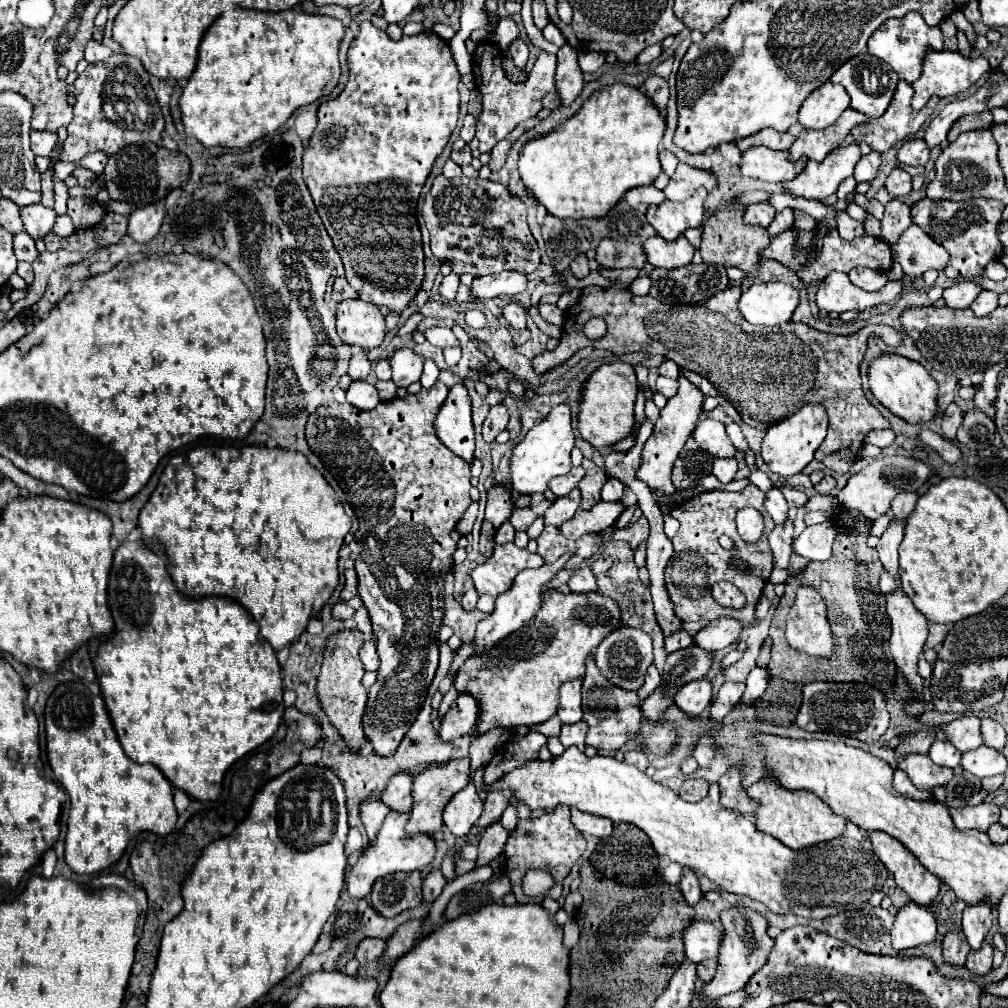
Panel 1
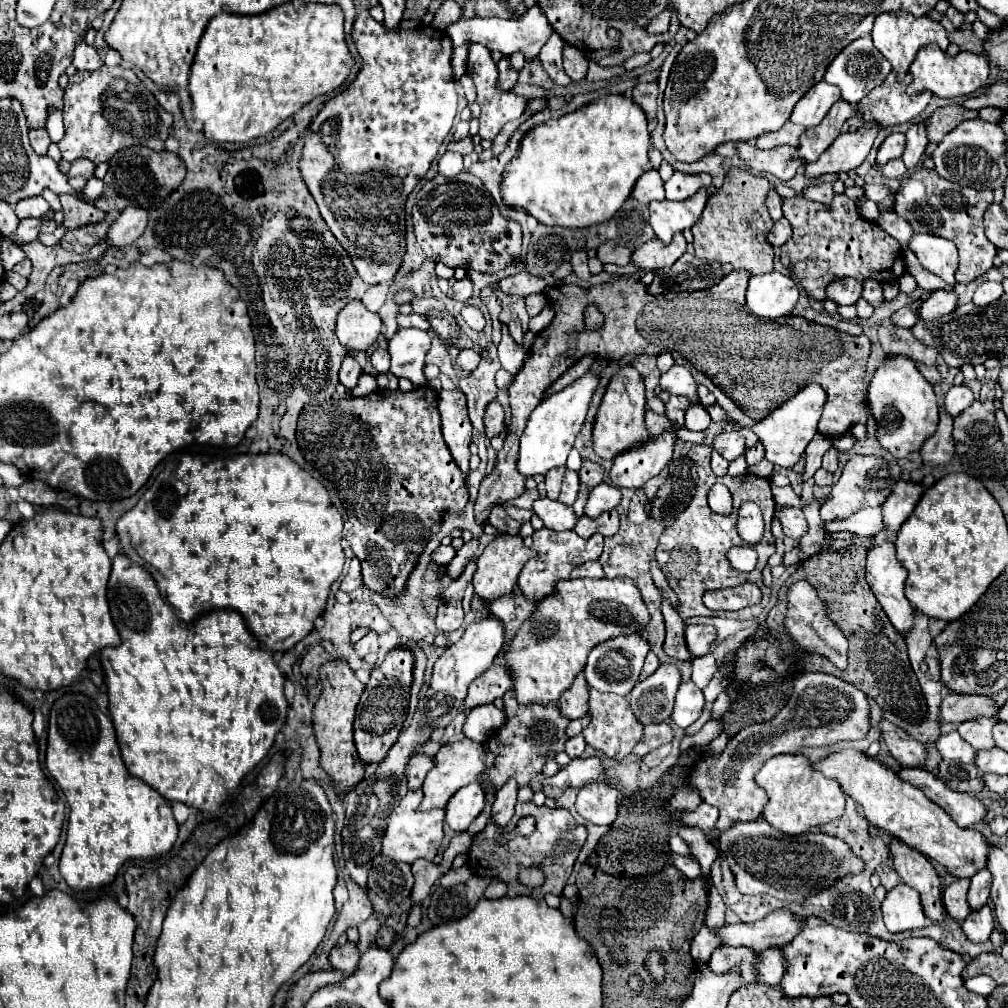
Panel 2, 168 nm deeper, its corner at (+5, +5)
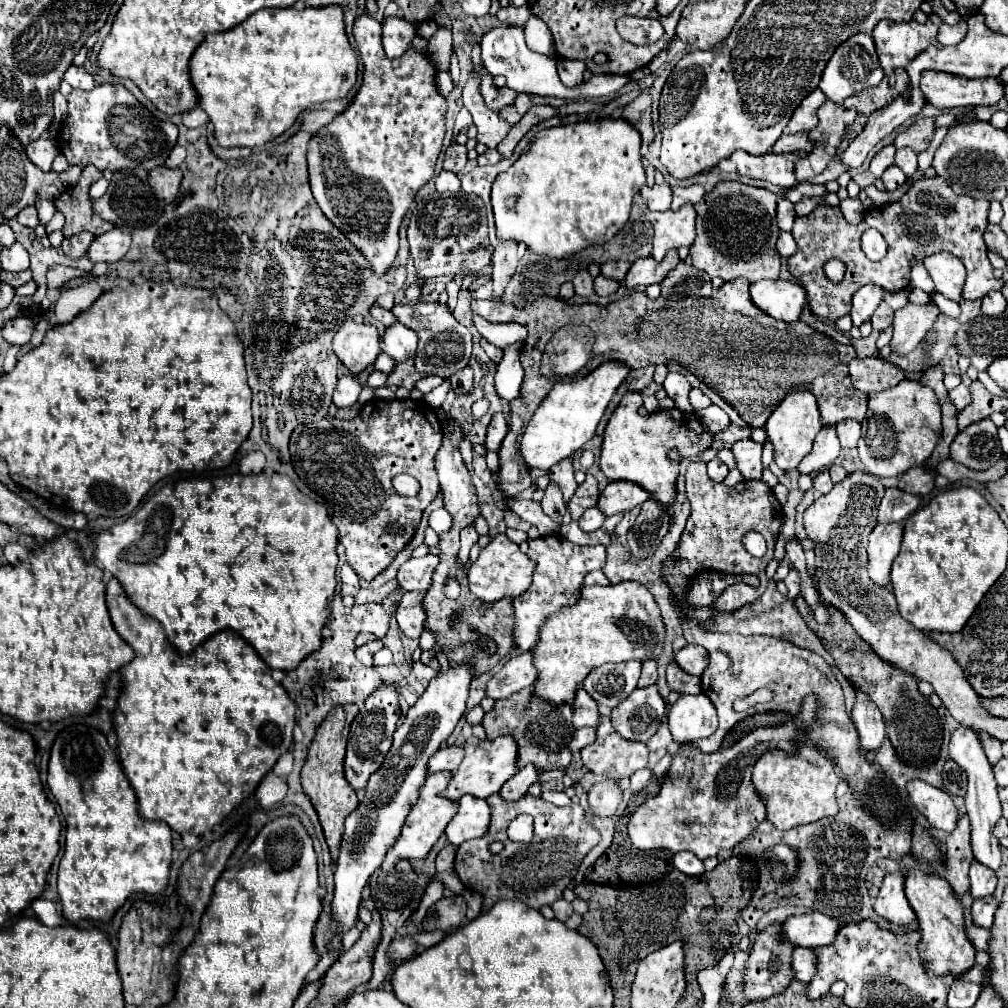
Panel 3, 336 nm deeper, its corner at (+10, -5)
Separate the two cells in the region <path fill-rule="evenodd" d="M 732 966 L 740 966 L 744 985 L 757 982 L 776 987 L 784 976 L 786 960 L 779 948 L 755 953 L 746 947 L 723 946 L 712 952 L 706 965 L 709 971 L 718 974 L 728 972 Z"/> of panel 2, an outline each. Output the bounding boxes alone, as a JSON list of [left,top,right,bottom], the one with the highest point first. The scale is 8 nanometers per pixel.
[[706,946,757,984],[755,948,786,987]]

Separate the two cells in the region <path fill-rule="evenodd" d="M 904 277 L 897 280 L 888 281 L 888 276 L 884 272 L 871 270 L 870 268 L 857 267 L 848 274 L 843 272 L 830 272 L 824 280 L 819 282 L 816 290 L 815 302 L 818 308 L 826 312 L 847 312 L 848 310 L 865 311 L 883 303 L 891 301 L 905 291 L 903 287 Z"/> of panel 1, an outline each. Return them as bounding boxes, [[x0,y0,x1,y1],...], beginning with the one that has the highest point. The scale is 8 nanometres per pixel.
[[848,267,888,292],[815,272,905,312]]

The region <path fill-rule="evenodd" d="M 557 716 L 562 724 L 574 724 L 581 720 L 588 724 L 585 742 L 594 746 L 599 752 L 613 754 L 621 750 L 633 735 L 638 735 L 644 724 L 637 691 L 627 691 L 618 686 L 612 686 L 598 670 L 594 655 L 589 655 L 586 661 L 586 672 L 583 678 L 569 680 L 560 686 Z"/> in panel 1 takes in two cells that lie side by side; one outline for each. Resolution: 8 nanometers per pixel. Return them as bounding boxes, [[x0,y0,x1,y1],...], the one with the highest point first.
[[582,655,644,754],[557,679,583,724]]

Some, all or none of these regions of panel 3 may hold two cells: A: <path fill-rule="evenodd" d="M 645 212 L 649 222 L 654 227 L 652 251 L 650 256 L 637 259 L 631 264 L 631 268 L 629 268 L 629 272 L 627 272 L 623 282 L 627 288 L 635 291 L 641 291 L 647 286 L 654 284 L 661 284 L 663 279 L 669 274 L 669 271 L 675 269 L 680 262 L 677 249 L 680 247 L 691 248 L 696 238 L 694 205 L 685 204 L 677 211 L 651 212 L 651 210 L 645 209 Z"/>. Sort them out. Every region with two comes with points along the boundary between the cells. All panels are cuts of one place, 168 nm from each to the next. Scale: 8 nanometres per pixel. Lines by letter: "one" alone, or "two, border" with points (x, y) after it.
A: two, border (676, 250), (671, 248), (659, 262), (649, 256)

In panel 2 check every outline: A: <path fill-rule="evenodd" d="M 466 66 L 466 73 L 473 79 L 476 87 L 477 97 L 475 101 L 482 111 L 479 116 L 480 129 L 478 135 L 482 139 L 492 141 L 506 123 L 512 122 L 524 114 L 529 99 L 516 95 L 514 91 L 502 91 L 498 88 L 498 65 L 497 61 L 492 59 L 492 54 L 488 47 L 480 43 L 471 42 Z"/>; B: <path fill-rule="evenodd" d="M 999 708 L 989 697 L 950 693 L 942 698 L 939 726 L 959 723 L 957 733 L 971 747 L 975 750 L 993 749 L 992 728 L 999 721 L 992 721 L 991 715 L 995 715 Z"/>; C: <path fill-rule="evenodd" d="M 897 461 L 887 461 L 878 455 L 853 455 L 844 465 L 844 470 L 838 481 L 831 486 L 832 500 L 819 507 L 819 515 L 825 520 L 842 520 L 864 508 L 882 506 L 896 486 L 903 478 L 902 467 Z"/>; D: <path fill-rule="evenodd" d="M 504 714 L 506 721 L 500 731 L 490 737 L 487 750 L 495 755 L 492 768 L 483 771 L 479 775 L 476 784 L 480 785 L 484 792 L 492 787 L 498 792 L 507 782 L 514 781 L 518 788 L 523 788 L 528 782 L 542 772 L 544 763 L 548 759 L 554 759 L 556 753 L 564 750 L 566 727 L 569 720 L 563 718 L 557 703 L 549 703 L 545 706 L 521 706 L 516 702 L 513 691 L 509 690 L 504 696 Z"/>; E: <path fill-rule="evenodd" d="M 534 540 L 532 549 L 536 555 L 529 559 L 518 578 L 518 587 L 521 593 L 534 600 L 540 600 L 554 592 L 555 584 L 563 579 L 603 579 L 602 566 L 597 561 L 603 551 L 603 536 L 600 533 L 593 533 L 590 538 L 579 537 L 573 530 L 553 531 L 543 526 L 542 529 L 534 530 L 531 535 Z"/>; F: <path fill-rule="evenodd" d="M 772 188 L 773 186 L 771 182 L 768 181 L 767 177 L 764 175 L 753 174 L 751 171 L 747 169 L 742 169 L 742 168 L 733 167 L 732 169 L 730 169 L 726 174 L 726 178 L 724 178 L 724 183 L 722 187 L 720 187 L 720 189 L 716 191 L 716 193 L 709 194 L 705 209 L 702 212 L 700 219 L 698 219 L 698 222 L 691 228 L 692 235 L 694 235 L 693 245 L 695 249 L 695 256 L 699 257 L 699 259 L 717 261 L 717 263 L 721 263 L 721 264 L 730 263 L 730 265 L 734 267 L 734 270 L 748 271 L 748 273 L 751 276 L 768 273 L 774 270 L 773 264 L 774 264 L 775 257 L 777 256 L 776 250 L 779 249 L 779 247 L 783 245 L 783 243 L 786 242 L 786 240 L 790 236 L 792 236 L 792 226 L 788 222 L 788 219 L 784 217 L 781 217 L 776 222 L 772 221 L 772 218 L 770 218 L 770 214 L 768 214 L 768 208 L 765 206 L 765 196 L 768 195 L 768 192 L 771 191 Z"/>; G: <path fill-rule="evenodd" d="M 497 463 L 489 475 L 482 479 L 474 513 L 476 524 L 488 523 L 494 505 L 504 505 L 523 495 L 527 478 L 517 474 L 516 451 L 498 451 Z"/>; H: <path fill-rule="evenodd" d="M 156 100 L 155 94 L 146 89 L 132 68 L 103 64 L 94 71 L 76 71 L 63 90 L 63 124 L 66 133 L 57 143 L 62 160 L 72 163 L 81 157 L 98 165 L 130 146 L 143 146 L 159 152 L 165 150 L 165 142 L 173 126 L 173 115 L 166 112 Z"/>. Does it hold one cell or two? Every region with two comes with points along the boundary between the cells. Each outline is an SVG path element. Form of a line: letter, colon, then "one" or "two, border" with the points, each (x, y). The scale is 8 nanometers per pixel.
A: one
B: two, border (990, 716), (980, 715), (959, 723)
C: one
D: one
E: two, border (596, 560), (588, 560), (577, 565), (569, 573), (570, 577)
F: two, border (775, 222), (768, 229), (766, 237), (767, 241), (776, 249)
G: one
H: one

